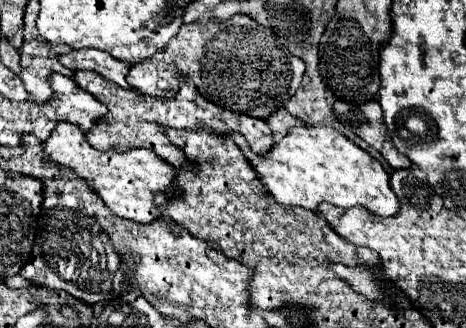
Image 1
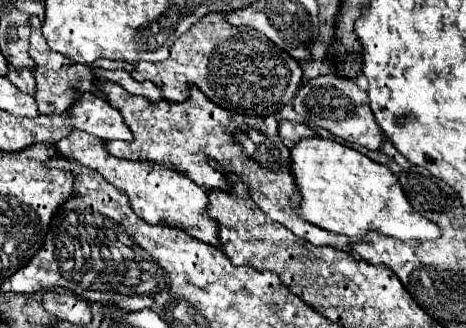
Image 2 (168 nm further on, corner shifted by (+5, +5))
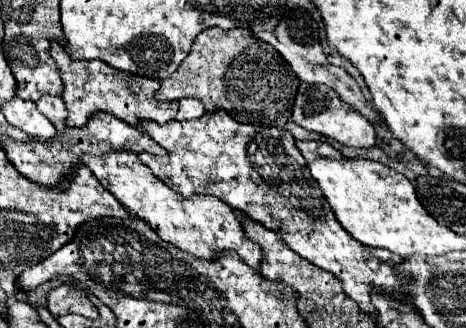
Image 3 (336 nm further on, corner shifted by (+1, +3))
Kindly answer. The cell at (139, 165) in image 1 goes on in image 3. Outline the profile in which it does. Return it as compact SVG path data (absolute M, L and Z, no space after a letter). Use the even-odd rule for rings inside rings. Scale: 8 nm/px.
M114 151L106 155L82 155L84 165L96 175L96 179L130 211L130 215L146 221L162 241L176 245L178 249L200 257L200 259L216 259L222 251L236 251L246 265L260 271L260 263L264 253L260 245L246 239L242 229L240 215L234 213L218 197L196 195L190 199L180 197L174 193L166 183L162 183L134 153L128 151Z

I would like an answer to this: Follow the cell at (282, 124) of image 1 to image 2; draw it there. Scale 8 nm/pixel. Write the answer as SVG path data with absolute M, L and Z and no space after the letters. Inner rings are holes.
M278 121L278 133L280 133L280 139L286 147L292 147L298 139L302 137L310 137L310 135L316 135L314 129L310 129L308 125L304 123L296 123L296 121Z

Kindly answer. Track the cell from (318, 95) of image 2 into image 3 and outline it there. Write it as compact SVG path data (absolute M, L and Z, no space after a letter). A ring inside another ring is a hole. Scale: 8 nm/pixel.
M300 83L300 89L298 89L298 95L294 101L292 119L296 125L300 125L308 131L314 131L326 139L338 141L342 145L350 145L350 147L374 147L376 145L376 131L370 125L370 121L366 117L362 117L360 113L348 109L348 105L342 103L342 99L326 85Z

